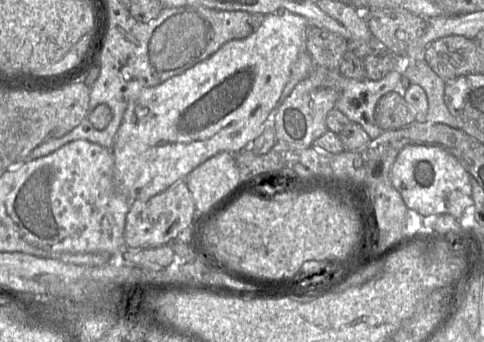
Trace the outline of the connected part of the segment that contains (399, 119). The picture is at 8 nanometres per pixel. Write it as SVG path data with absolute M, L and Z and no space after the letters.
M398 92L382 96L375 107L376 124L382 131L398 130L416 122L414 110Z

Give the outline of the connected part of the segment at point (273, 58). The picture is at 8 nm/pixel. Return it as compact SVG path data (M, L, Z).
M278 11L265 15L264 21L259 29L254 31L247 38L232 40L224 44L209 58L196 64L185 72L169 78L160 85L143 88L138 95L134 96L128 102L112 147L114 156L114 187L117 192L126 196L131 201L136 201L136 199L147 199L163 192L178 181L185 181L188 174L197 166L220 152L237 154L245 149L249 149L251 143L261 133L270 112L279 101L283 89L290 79L292 67L299 56L304 41L306 47L306 32L309 27L310 25L304 17L289 11Z

